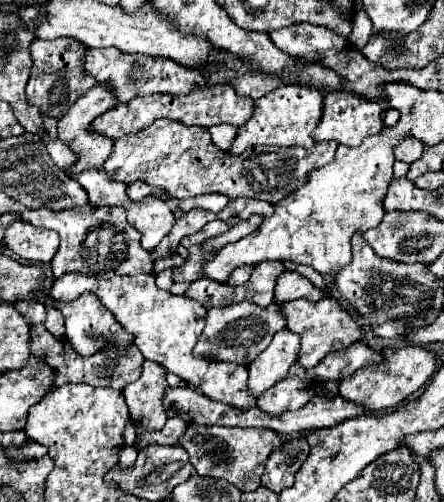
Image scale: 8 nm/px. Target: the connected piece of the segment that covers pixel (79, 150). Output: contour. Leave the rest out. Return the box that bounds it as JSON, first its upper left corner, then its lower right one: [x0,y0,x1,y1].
[59,84,115,176]

